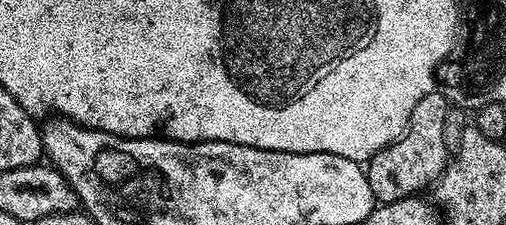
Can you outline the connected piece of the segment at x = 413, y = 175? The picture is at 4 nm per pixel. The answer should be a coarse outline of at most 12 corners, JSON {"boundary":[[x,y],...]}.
{"boundary":[[443,90],[366,164],[377,204],[410,199],[448,167]]}

